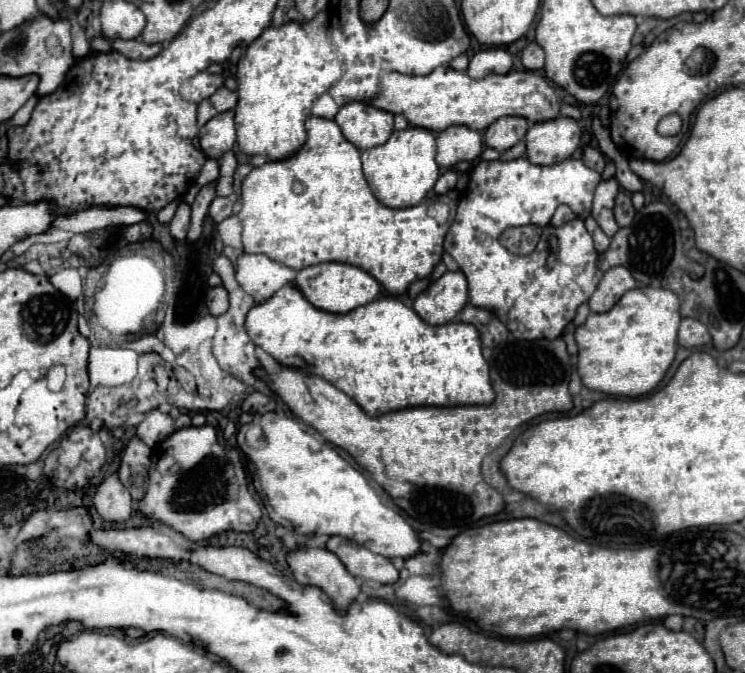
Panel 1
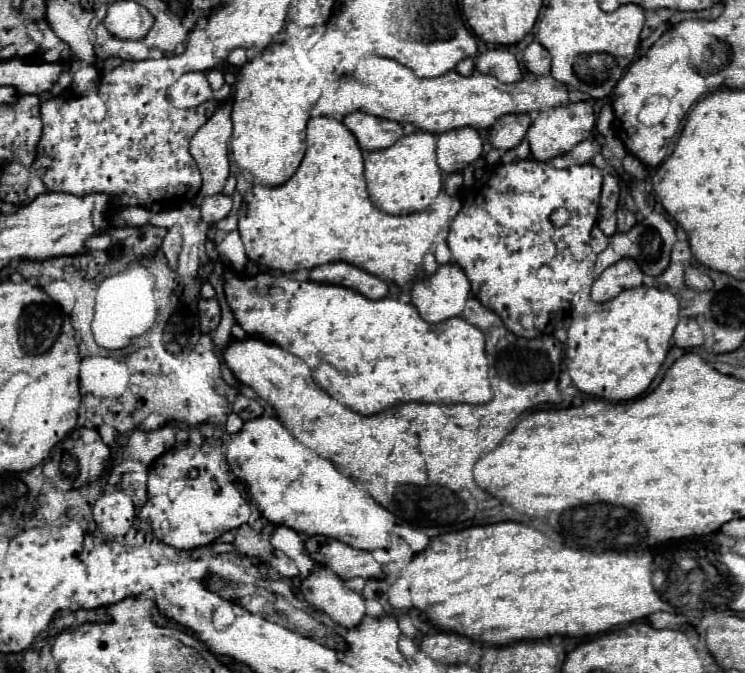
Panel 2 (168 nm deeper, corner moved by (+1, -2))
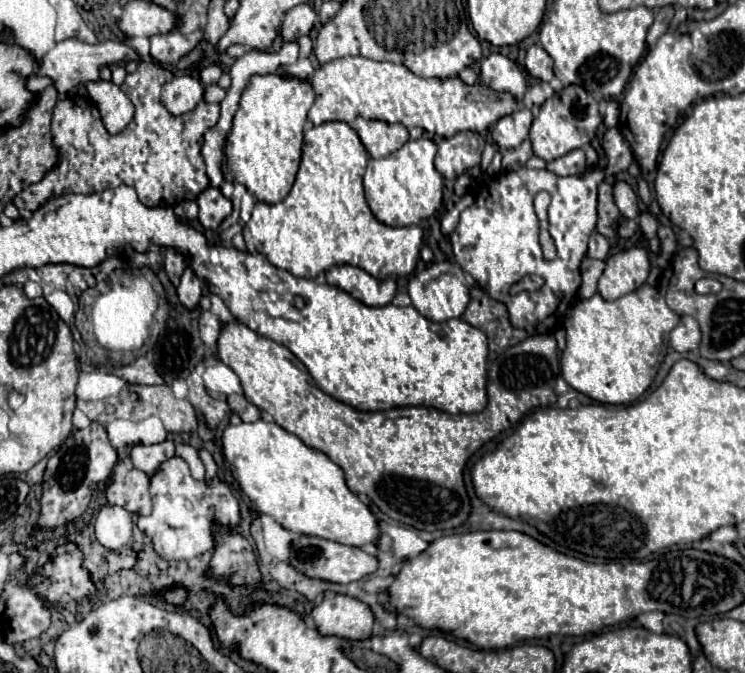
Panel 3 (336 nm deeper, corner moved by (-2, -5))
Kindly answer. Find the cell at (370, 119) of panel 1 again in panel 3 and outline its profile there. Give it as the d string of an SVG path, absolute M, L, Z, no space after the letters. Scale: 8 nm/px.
M357 117L355 131L361 137L367 153L373 159L387 157L389 153L405 145L409 139L409 133L401 123L391 125L385 121L371 121L363 117Z

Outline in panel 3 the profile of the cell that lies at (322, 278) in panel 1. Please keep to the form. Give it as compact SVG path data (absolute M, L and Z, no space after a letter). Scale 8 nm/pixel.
M335 265L327 271L327 283L333 287L339 287L347 291L353 299L361 301L369 307L381 307L389 305L395 297L395 279L385 277L377 279L363 271L361 267L353 265Z

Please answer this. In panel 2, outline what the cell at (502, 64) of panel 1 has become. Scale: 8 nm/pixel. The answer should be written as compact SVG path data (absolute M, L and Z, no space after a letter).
M505 46L494 47L476 58L476 70L492 74L502 82L514 82L522 79L516 57Z

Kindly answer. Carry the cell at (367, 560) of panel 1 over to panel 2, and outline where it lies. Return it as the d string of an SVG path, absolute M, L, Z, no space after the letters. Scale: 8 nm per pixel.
M312 536L308 540L308 552L312 554L316 562L334 570L342 580L350 580L354 576L362 576L366 580L386 578L384 566L380 566L372 558L372 552L346 546L344 542L338 542L336 538Z

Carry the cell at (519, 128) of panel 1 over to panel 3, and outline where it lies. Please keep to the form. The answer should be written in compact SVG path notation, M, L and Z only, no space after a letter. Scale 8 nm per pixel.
M517 109L511 115L505 115L495 123L493 133L491 133L493 141L501 149L513 149L527 139L531 123L533 123L531 111L529 109Z

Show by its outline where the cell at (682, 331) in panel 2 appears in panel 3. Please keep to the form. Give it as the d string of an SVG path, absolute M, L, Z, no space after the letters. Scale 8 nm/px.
M681 315L679 325L669 335L669 345L675 351L683 353L683 351L697 349L699 341L701 341L701 331L699 331L697 321L693 317L689 317L689 315Z

